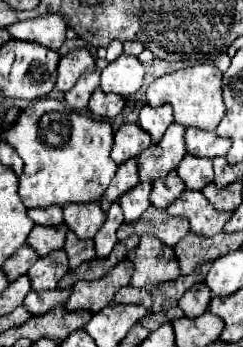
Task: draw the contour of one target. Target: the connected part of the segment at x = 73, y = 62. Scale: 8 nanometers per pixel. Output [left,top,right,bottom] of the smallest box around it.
[55,48,95,92]

